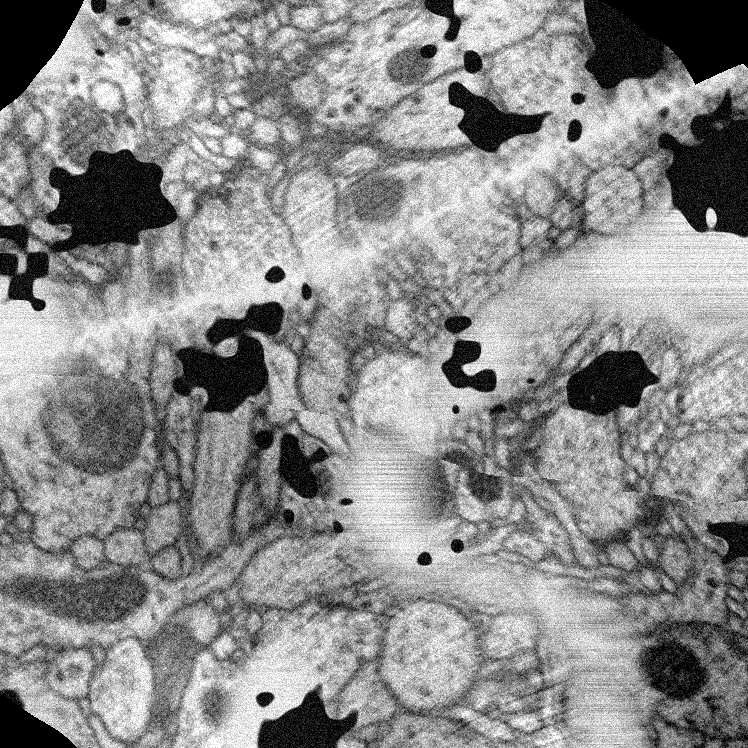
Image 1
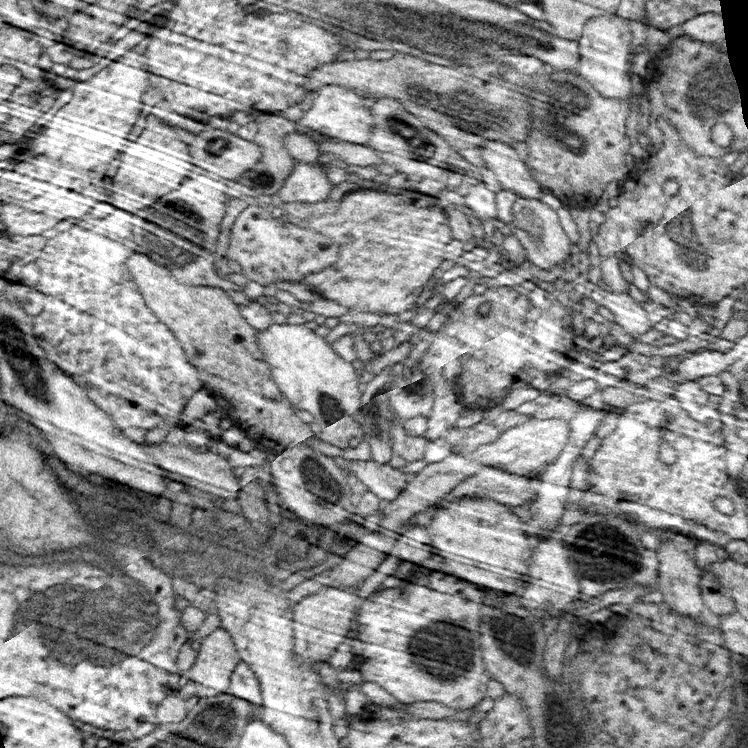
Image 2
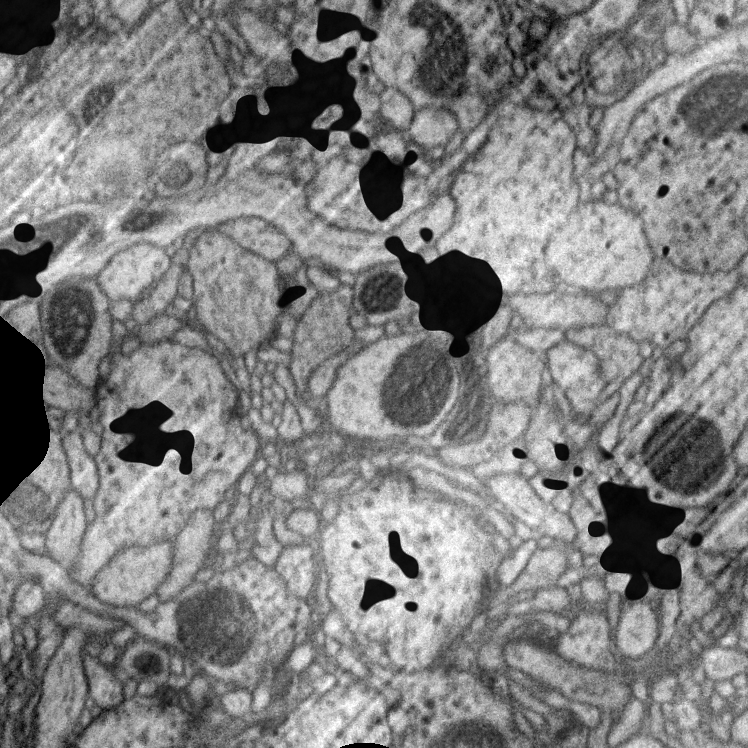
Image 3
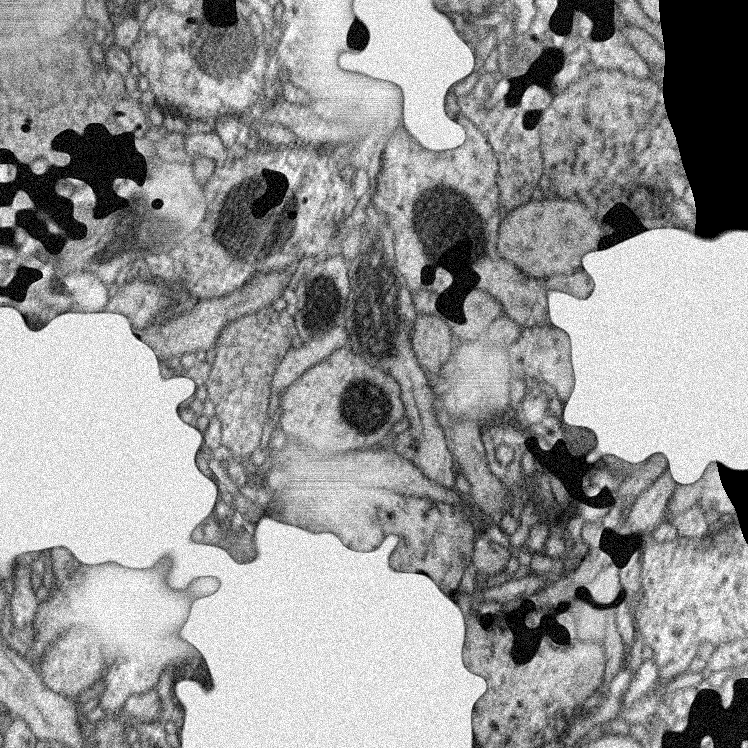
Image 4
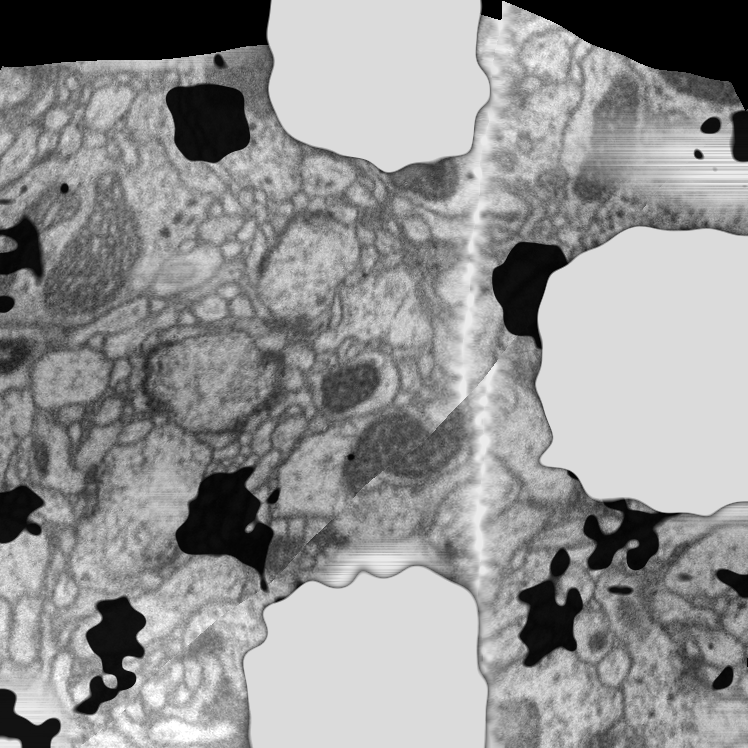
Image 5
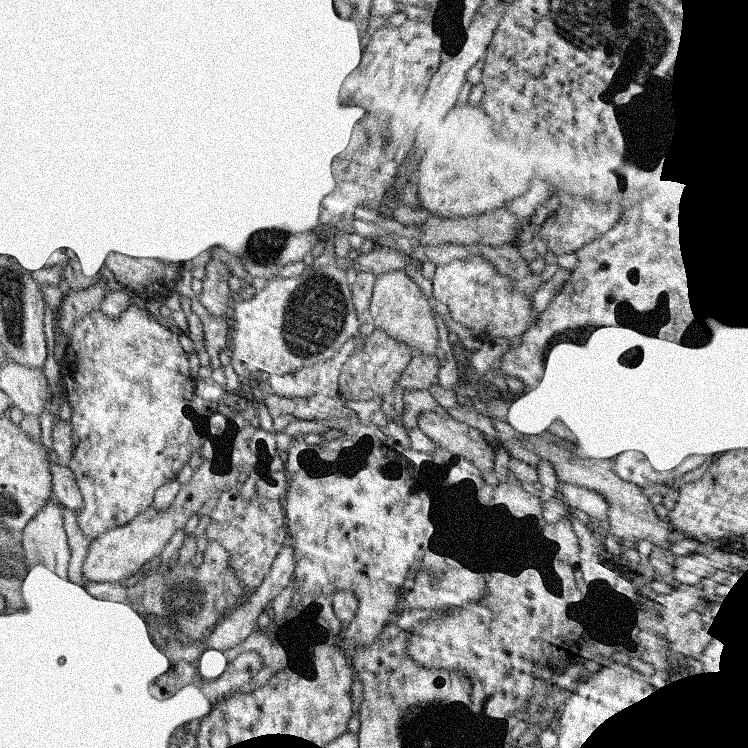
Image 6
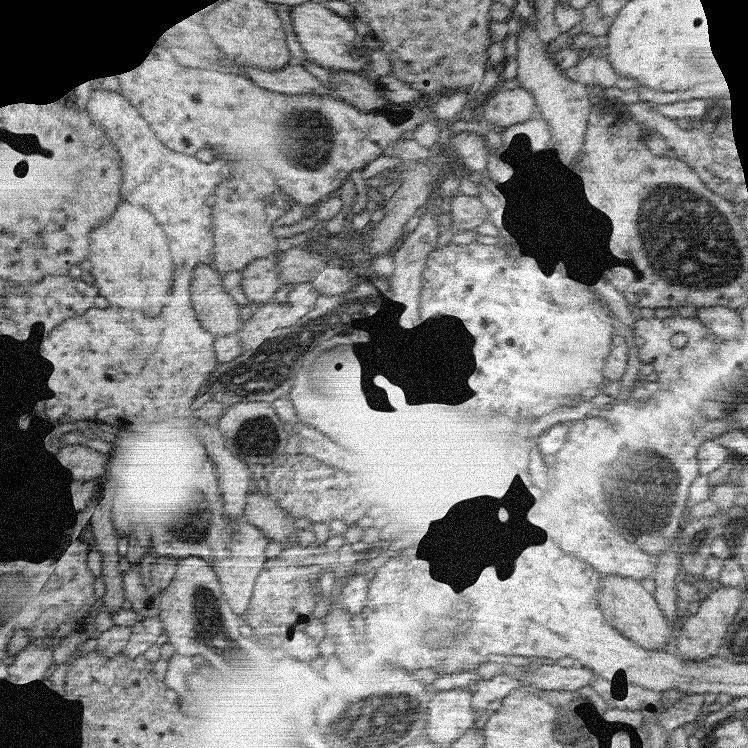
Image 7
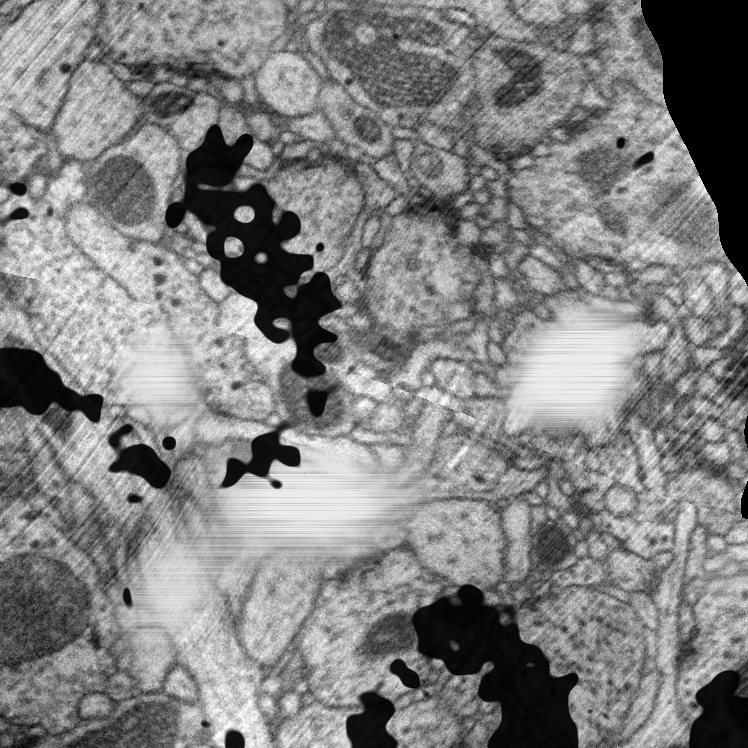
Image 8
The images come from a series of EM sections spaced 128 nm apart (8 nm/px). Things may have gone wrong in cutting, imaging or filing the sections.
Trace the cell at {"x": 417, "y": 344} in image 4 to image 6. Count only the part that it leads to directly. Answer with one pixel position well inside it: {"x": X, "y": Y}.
{"x": 397, "y": 305}

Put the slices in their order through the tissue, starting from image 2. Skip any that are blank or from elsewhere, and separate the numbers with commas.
2, 8, 1, 5, 6, 3, 7, 4

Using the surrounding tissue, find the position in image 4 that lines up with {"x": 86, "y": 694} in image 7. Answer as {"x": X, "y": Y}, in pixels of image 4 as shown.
{"x": 91, "y": 96}

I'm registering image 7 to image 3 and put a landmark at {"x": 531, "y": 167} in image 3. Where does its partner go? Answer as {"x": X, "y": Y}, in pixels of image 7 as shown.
{"x": 96, "y": 364}

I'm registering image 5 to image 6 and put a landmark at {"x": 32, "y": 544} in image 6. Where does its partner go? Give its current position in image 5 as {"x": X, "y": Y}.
{"x": 7, "y": 616}

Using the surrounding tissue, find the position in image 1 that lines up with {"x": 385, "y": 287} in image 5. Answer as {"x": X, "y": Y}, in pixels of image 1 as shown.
{"x": 566, "y": 544}

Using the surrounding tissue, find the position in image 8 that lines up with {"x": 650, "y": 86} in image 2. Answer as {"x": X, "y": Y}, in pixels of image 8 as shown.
{"x": 599, "y": 50}

